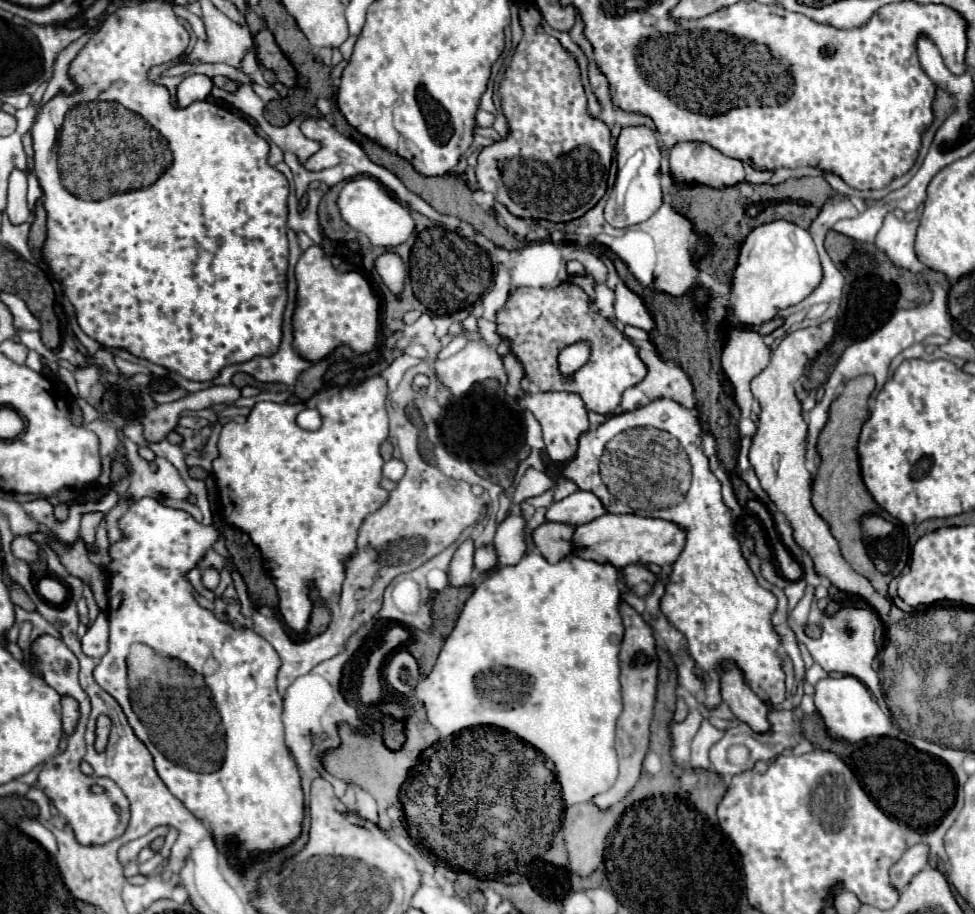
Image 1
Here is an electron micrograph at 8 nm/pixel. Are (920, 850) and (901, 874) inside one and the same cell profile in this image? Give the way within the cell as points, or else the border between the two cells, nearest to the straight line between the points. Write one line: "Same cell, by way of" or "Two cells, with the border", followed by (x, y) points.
Same cell, by way of (911, 862)

